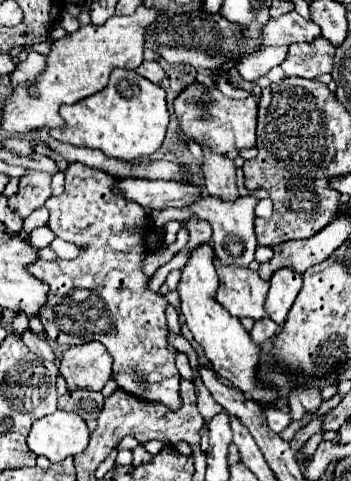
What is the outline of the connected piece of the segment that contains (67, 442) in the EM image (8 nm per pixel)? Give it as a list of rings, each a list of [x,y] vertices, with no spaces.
[[[57,410],[31,426],[27,436],[29,448],[53,464],[67,456],[81,454],[89,442],[89,428],[79,414]]]

